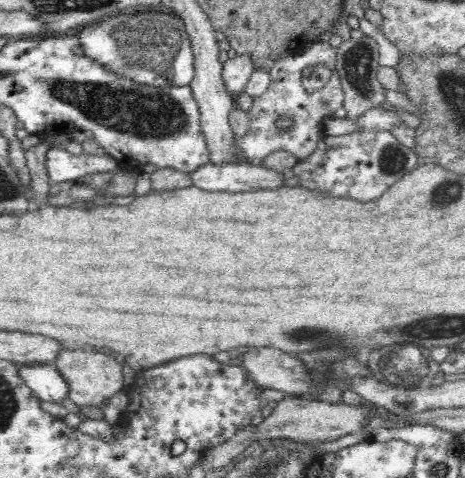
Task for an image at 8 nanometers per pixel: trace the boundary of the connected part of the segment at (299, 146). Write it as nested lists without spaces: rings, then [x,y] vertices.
[[[319,40],[313,42],[309,48],[301,47],[296,51],[285,52],[275,60],[270,69],[271,83],[263,95],[254,98],[249,113],[251,116],[249,131],[238,141],[250,165],[263,165],[268,155],[279,150],[292,153],[297,161],[309,160],[309,157],[316,153],[317,146],[324,136],[324,118],[331,117],[343,103],[344,91],[340,75],[336,70],[337,53],[338,47]]]

